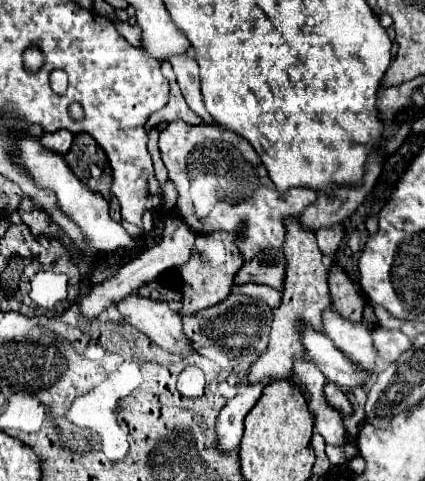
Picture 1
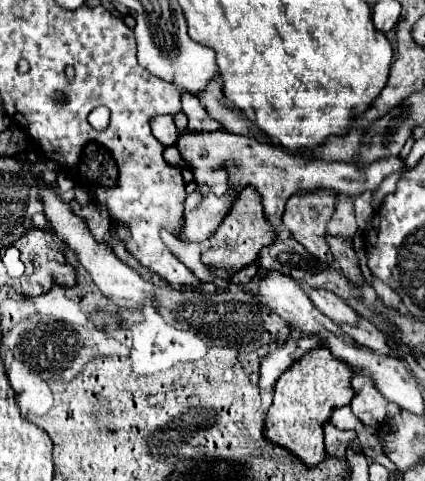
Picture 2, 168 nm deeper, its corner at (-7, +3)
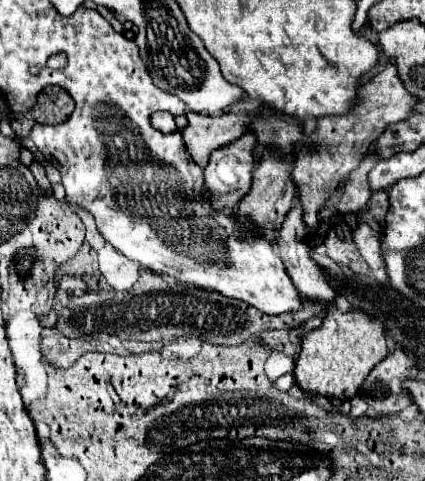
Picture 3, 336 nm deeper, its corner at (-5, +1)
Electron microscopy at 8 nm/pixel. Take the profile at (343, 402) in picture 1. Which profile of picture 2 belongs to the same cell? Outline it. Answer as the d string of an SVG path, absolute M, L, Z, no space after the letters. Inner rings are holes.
M363 373L353 375L351 389L355 391L355 397L351 401L353 415L367 427L379 427L387 419L385 407L389 401L385 401L385 397L379 395L371 379Z

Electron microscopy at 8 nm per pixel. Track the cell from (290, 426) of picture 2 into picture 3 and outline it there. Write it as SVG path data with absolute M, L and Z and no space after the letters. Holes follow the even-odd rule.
M333 305L323 315L321 327L311 331L311 335L303 339L303 349L295 365L297 385L311 393L351 399L373 369L373 365L385 359L387 351L385 327L381 327L377 319L369 319L359 307L341 311L337 305Z

